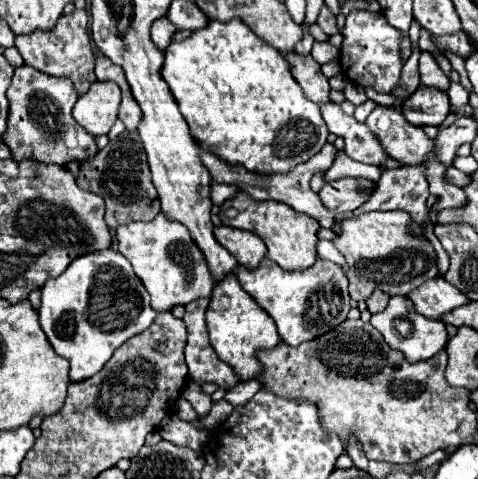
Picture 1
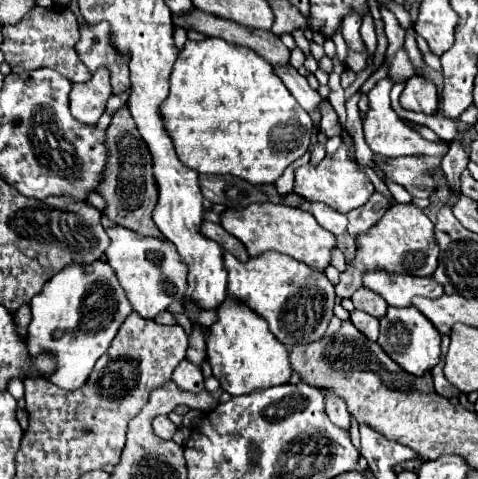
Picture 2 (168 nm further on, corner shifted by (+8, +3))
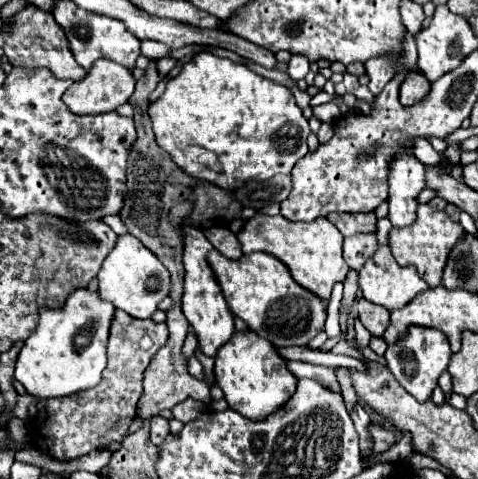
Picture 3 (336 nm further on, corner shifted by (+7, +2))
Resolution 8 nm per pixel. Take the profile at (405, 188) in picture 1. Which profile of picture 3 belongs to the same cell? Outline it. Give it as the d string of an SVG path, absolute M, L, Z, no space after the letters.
M355 235L355 237L345 237L345 249L343 249L343 259L347 265L355 271L359 271L375 251L375 235Z

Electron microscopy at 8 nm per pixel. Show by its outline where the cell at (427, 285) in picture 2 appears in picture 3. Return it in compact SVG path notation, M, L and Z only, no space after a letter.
M379 219L377 223L377 251L373 253L373 257L369 257L363 265L363 269L359 271L359 287L361 287L361 293L367 301L371 303L377 303L385 309L399 309L403 305L407 305L417 293L429 289L429 285L417 275L417 269L413 265L397 265L397 261L393 259L391 255L391 249L389 249L389 233L391 233L391 223L387 219Z

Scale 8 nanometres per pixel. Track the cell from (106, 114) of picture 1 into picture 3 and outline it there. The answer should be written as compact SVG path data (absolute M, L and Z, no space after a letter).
M97 59L93 67L81 81L75 81L63 95L65 105L77 115L93 115L93 113L109 113L115 111L119 105L127 103L135 91L135 77L129 69L109 59Z

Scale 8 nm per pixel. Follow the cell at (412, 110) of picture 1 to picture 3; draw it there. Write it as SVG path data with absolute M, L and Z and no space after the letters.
M411 71L409 75L405 75L399 87L399 101L401 105L413 105L419 103L427 93L429 93L429 81L421 73Z

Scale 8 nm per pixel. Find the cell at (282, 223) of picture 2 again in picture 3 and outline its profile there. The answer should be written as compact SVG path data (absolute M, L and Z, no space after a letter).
M255 215L245 223L243 231L237 233L237 237L241 241L243 253L263 251L277 257L281 263L285 263L285 267L289 267L291 277L301 287L317 295L325 305L329 303L333 285L343 283L347 279L349 265L341 255L343 235L327 219L315 219L313 223L293 223L281 215L275 215L275 217Z

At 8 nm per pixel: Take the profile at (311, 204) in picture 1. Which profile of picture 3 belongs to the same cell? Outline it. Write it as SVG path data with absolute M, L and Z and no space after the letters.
M353 213L353 215L329 215L329 221L341 231L343 237L355 233L375 233L377 217L375 213Z

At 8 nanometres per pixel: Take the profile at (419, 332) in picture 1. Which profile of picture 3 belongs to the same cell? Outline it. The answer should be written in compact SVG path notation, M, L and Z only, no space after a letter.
M409 327L409 335L401 339L397 347L387 347L387 353L385 353L387 367L397 379L397 383L407 393L411 393L419 403L425 403L431 397L433 389L437 387L439 375L447 369L449 357L451 357L451 351L445 335L437 329L427 329L427 327Z

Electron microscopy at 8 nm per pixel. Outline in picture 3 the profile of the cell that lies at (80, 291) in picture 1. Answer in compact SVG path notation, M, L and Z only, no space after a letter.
M83 287L69 295L63 309L41 309L33 335L19 351L15 379L29 395L41 399L65 397L95 387L107 363L105 351L113 311L115 307L101 301L97 291L87 291Z

